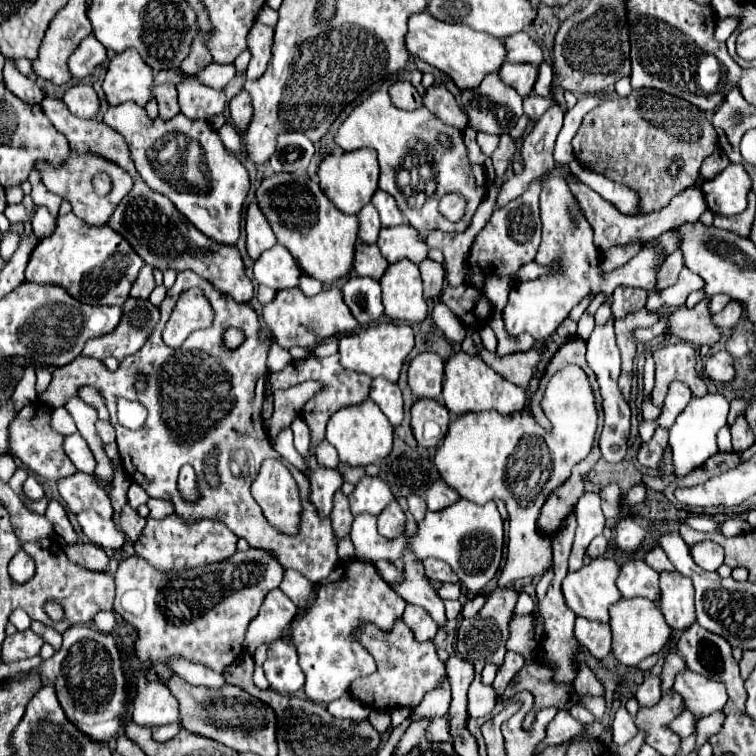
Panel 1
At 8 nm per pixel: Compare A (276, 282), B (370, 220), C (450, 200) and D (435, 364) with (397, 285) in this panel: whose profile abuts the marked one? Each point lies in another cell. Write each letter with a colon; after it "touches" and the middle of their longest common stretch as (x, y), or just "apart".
A: apart
B: apart
C: apart
D: apart

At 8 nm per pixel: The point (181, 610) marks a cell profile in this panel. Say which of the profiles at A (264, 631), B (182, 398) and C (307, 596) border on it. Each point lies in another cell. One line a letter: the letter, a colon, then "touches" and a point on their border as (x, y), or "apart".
A: touches (254, 618)
B: touches (271, 554)
C: touches (282, 578)

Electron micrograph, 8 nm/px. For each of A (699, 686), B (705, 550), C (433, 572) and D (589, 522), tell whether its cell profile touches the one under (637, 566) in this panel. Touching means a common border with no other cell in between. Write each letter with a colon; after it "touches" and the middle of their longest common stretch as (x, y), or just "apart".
A: apart
B: apart
C: apart
D: apart

